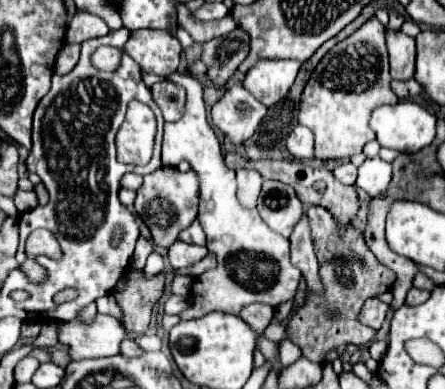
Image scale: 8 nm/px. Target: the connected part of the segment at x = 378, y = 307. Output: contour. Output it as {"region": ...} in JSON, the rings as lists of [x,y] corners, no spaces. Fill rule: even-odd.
{"region":[[[377,296],[369,298],[359,312],[359,322],[365,326],[371,326],[373,330],[379,330],[387,316],[387,310],[389,310],[389,304],[381,302]]]}

